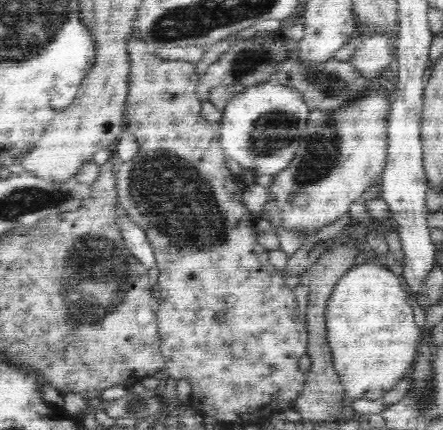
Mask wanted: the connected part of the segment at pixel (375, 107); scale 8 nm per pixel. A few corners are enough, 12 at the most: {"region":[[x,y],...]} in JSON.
{"region":[[394,37],[360,39],[370,89],[311,111],[295,159],[263,206],[314,232],[349,213],[388,159],[392,101],[376,77]]}

